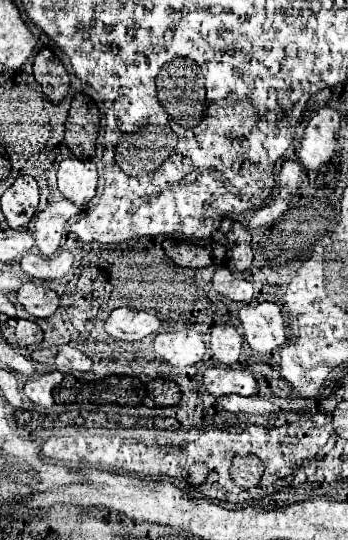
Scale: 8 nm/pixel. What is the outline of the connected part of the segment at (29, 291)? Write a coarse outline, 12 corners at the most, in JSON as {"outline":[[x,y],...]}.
{"outline":[[21,285],[17,301],[37,319],[59,307],[53,289]]}

